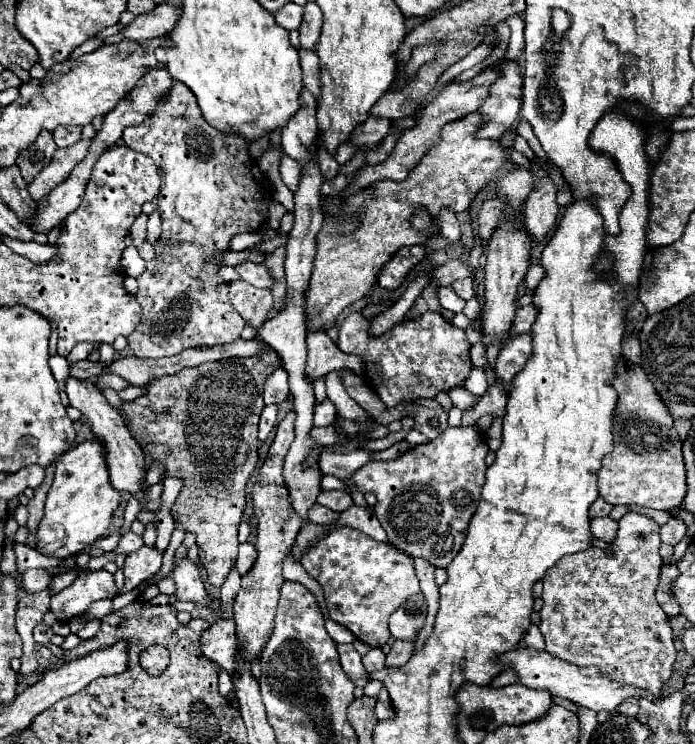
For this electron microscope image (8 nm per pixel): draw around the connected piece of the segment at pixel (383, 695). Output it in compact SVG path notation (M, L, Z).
M381 689L377 695L377 707L375 707L375 715L379 721L393 717L393 709L391 709L391 701L387 695L387 689Z

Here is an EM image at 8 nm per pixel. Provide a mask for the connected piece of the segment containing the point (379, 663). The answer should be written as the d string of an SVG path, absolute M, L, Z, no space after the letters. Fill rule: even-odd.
M369 649L369 653L363 657L363 667L367 673L383 669L385 667L385 653L381 649Z

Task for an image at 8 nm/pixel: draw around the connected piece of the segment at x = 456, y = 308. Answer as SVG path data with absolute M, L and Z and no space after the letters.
M439 287L437 297L439 297L441 307L449 309L453 313L461 313L465 307L465 301L461 301L461 297L457 297L457 293L451 287Z

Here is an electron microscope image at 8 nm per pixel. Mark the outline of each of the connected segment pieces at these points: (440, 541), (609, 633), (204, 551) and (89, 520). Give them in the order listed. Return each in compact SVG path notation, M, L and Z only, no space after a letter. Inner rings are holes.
M449 427L431 443L417 445L407 453L403 453L399 459L369 461L353 475L353 483L357 485L357 489L375 493L377 505L373 509L381 527L387 533L387 541L393 547L397 547L399 551L411 557L423 557L435 567L445 569L459 553L465 541L467 525L477 509L481 487L485 483L487 453L489 453L489 445L485 433L481 433L475 427Z
M625 513L619 519L617 539L611 543L611 551L589 547L577 555L565 555L543 579L543 609L541 609L541 633L547 643L547 651L577 667L597 665L613 681L631 683L651 693L661 693L663 683L669 679L675 663L673 631L669 617L655 603L655 589L659 585L659 571L663 559L659 555L659 525L643 513Z
M265 345L263 351L253 357L203 363L199 367L183 369L177 375L155 379L147 385L147 393L143 397L123 403L123 413L129 419L129 431L141 443L147 465L157 459L165 465L167 477L179 477L183 481L181 495L177 497L171 515L187 531L197 535L201 551L199 561L215 587L223 585L237 559L237 527L245 509L245 485L257 467L257 423L265 407L263 383L277 367L281 367L279 355Z
M99 439L79 443L65 453L61 465L55 467L55 479L45 501L45 517L37 531L39 551L61 559L77 555L87 545L95 543L95 539L107 535L111 517L119 505L121 493L111 487L103 443Z

